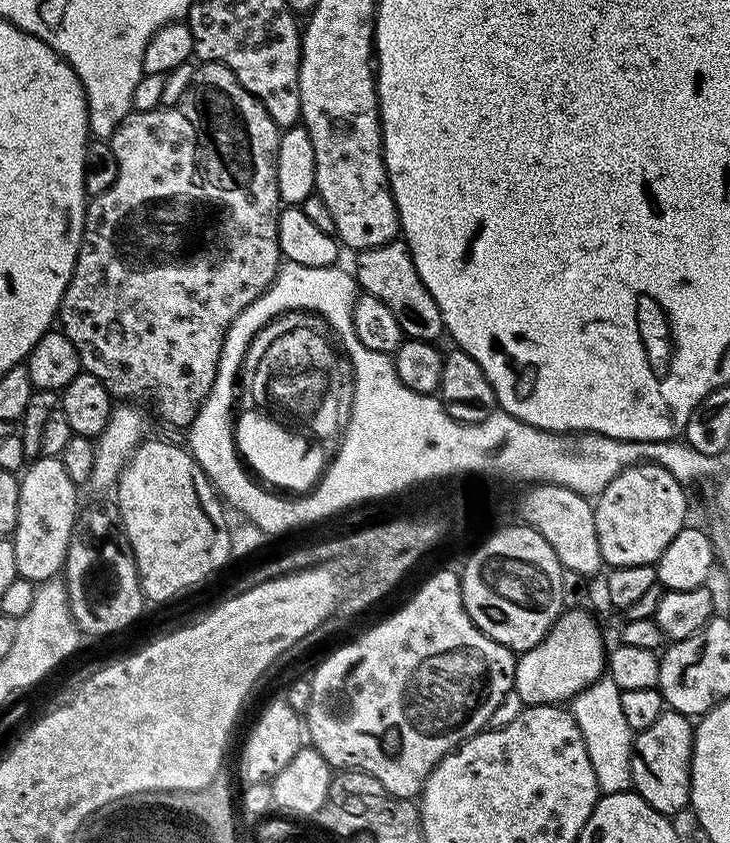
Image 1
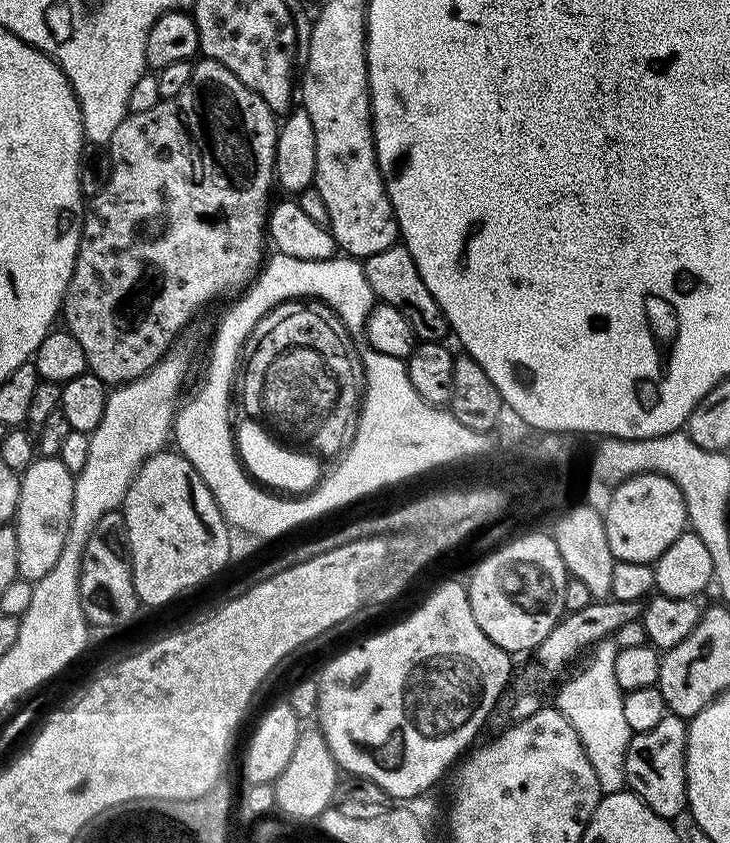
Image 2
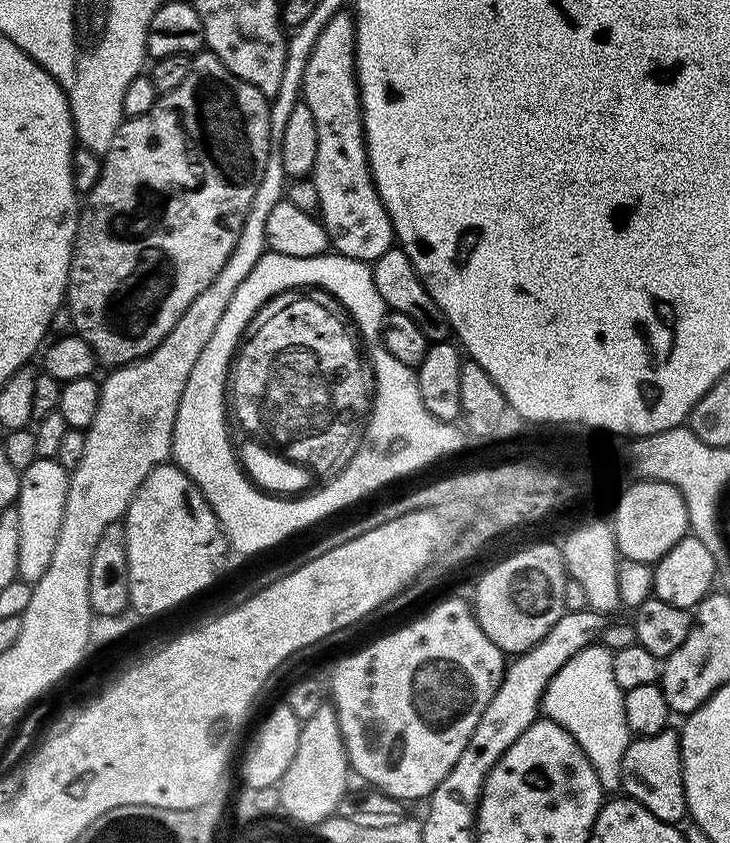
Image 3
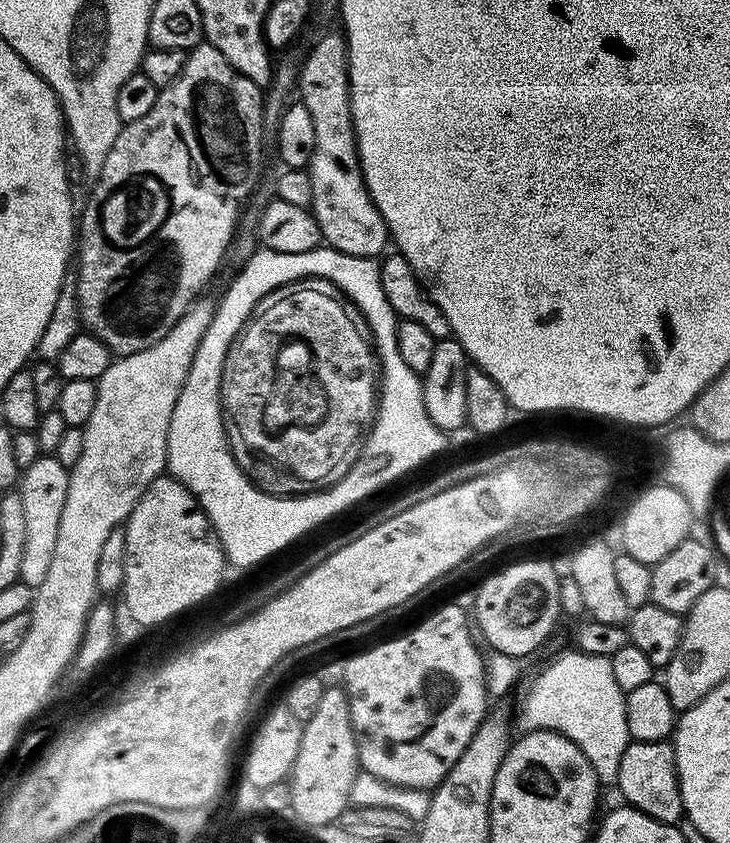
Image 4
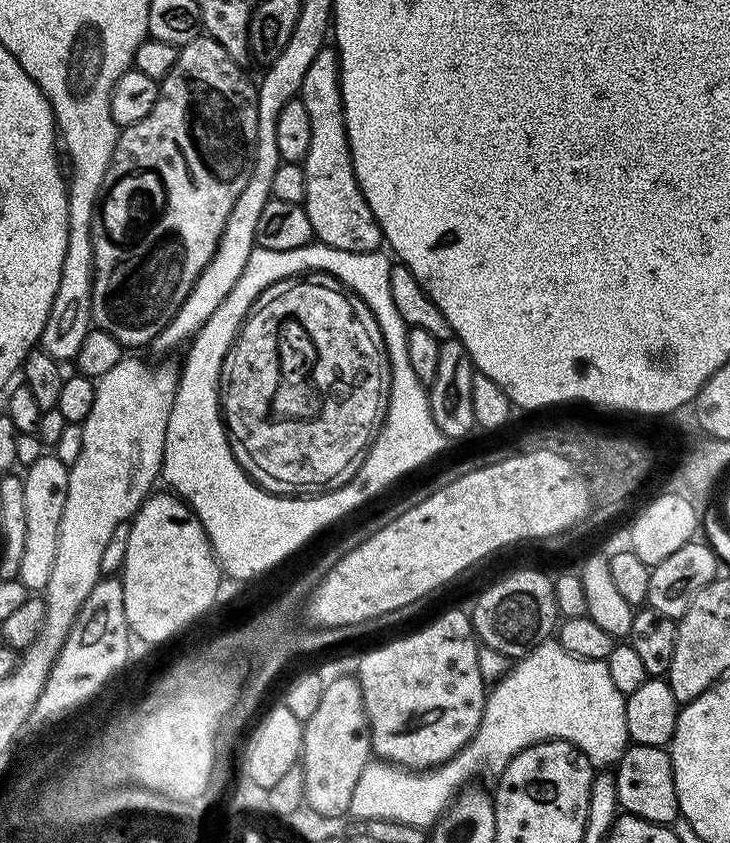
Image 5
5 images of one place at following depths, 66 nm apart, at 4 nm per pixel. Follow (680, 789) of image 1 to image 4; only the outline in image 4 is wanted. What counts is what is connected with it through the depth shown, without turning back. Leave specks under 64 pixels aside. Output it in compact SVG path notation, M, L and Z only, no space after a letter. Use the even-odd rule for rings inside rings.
M632 740L618 762L615 787L624 795L625 805L642 810L650 818L663 824L679 825L684 816L680 780L676 777L676 749L668 740L642 742Z

